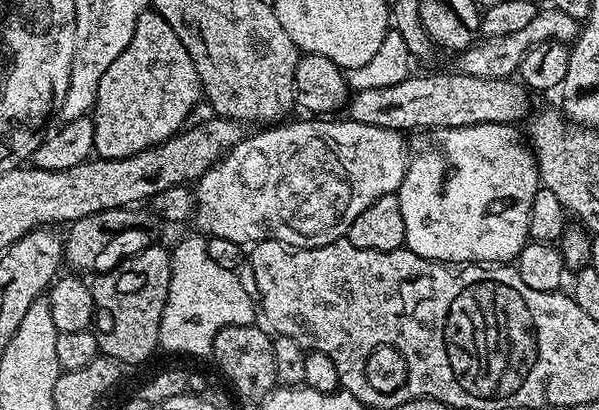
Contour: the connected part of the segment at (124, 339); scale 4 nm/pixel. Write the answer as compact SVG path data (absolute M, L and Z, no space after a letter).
M155 243L142 253L124 259L116 267L99 272L98 278L92 281L90 290L94 300L94 323L92 331L98 340L98 351L101 356L126 365L138 365L153 355L159 348L160 319L164 311L164 303L168 299L168 283L170 282L171 250L161 249L161 244Z

